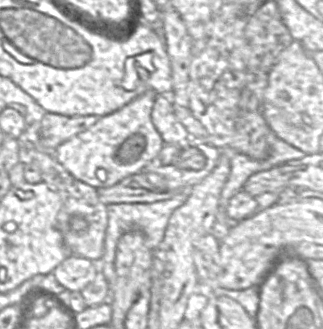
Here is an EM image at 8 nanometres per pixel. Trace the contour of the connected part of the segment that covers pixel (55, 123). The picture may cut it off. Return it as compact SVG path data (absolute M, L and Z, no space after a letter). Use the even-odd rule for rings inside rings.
M47 112L39 124L40 146L53 152L63 142L96 124L101 117L68 117Z

